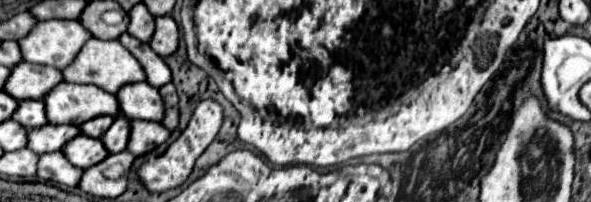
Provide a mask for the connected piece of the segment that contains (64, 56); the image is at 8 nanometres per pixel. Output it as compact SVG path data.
M50 19L40 21L24 41L18 43L22 45L24 61L66 69L90 39L90 31L80 21Z

